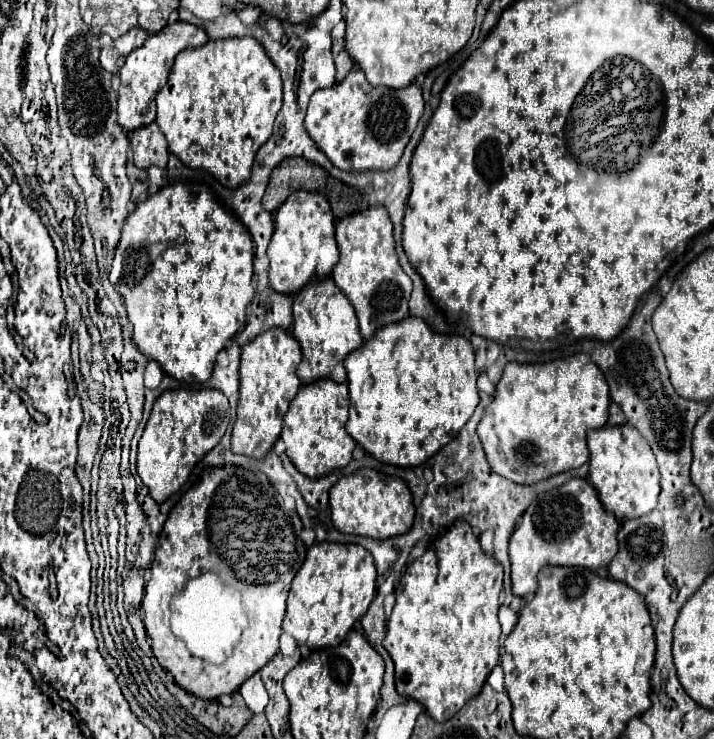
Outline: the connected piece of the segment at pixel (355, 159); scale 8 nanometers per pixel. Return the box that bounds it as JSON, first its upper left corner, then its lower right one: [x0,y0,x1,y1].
[304,68,422,172]

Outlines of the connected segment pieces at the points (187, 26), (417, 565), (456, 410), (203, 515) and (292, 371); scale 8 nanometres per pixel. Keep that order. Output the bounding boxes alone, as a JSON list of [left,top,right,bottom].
[[118,20,210,132],[382,520,502,722],[346,318,480,468],[142,466,306,700],[232,328,302,458]]

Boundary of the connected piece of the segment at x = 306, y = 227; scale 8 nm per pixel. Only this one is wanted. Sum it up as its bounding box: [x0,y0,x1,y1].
[268,190,338,294]

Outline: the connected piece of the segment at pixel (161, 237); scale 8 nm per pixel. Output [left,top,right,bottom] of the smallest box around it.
[110,182,254,382]

